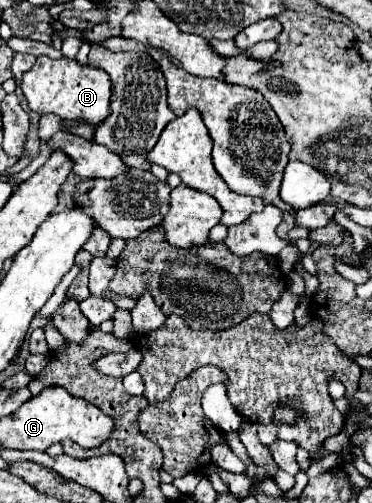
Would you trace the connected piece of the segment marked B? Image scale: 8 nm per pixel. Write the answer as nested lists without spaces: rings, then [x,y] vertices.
[[[47,55],[37,57],[33,69],[23,75],[21,89],[27,97],[31,111],[45,115],[55,113],[61,119],[85,119],[93,125],[101,123],[109,115],[109,97],[111,97],[111,79],[103,69],[81,65],[77,59],[61,57],[51,59]]]

